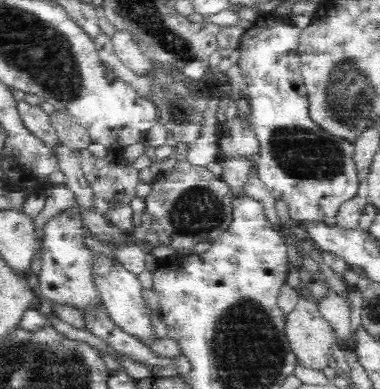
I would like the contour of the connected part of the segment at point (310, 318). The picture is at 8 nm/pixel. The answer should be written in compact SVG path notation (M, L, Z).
M299 298L295 310L286 314L286 333L298 362L307 367L327 368L337 334L318 309L317 300Z

